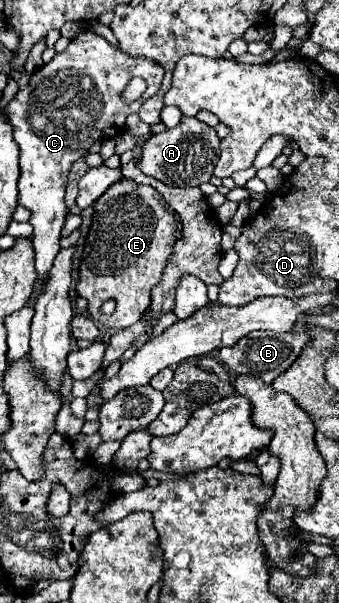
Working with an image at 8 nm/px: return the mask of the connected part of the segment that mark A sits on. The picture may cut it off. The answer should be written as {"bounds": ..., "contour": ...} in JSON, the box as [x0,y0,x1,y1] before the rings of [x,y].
{"bounds":[140,117,220,187],"contour":[[[182,117],[180,123],[164,133],[152,133],[142,145],[140,169],[166,185],[174,187],[198,187],[208,183],[220,155],[220,137],[214,127],[198,121],[196,117]]]}

